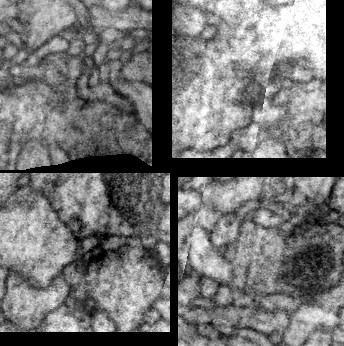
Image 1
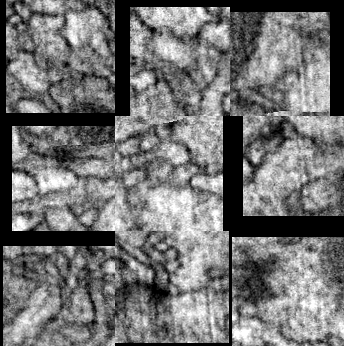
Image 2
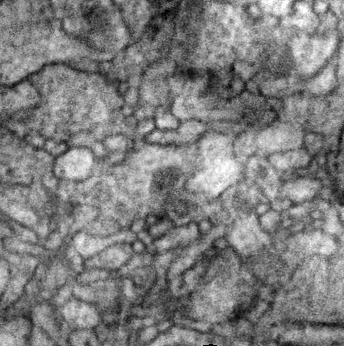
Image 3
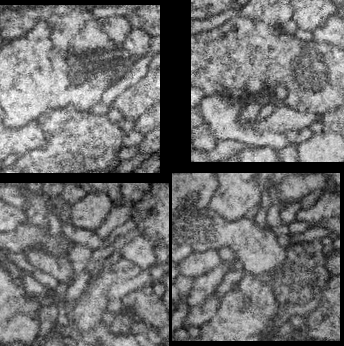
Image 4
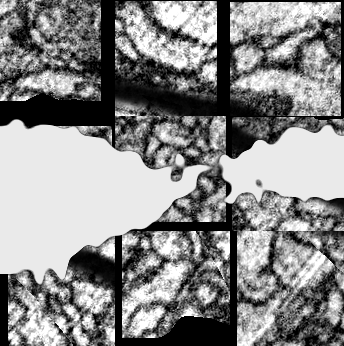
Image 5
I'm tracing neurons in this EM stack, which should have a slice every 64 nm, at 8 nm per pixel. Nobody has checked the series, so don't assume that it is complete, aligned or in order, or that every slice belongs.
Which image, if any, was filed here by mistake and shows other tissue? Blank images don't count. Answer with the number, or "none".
none

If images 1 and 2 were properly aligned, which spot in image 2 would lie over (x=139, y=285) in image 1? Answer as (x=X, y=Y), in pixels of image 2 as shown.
(x=198, y=127)

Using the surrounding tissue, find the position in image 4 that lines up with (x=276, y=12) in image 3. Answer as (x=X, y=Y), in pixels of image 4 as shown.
(x=309, y=28)

